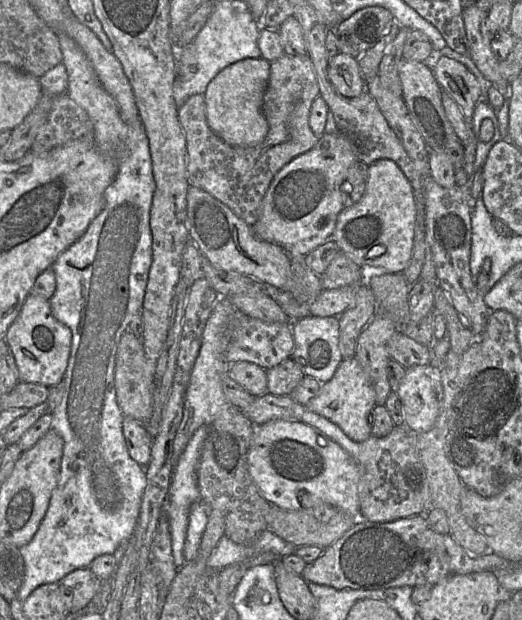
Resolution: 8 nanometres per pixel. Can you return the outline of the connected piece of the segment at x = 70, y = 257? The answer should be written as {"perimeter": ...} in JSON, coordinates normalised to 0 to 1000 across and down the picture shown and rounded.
{"perimeter":[[[109,53],[109,61],[119,84],[119,103],[126,110],[130,123],[130,153],[142,165],[157,173],[169,184],[180,205],[178,227],[188,242],[216,255],[224,263],[224,281],[216,294],[205,302],[199,311],[201,331],[190,347],[172,360],[161,377],[123,406],[115,410],[102,424],[98,434],[105,442],[107,466],[94,482],[102,510],[126,524],[138,537],[136,569],[130,590],[121,610],[123,634],[115,650],[107,655],[100,669],[98,692],[103,694],[123,713],[121,735],[117,744],[115,766],[111,779],[100,794],[88,829],[63,868],[56,876],[38,884],[48,908],[48,932],[42,945],[31,956],[33,965],[44,973],[54,961],[75,945],[84,942],[111,940],[128,926],[151,918],[167,916],[174,906],[197,894],[218,894],[228,877],[236,871],[245,871],[255,865],[259,848],[266,834],[272,798],[280,782],[278,755],[257,744],[245,729],[238,702],[236,677],[238,669],[224,650],[222,629],[218,619],[220,582],[226,555],[236,539],[245,534],[249,519],[262,510],[272,510],[272,494],[284,444],[291,424],[291,376],[287,368],[287,339],[297,310],[299,297],[291,276],[291,256],[285,239],[285,226],[270,190],[261,190],[251,198],[239,198],[230,189],[226,171],[218,158],[193,137],[174,102],[149,71],[125,53]]]}

